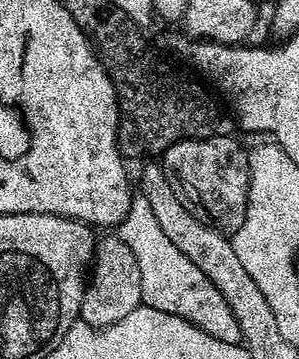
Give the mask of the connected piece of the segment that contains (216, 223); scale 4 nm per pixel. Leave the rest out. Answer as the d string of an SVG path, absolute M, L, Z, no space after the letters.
M217 132L212 138L181 140L173 144L163 151L161 166L173 179L183 207L197 221L230 236L241 228L249 204L247 155L248 151L242 150L233 139Z

